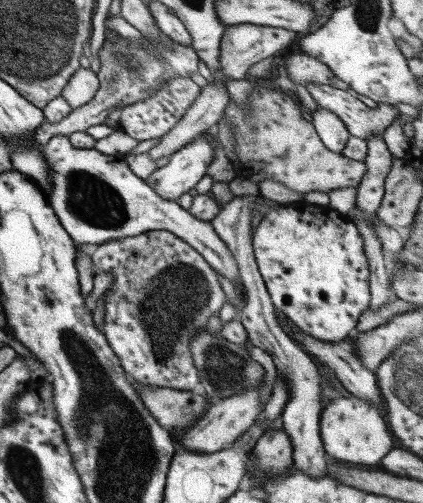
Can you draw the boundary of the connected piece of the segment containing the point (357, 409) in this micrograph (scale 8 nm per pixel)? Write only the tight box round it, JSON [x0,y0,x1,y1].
[319,394,392,465]

